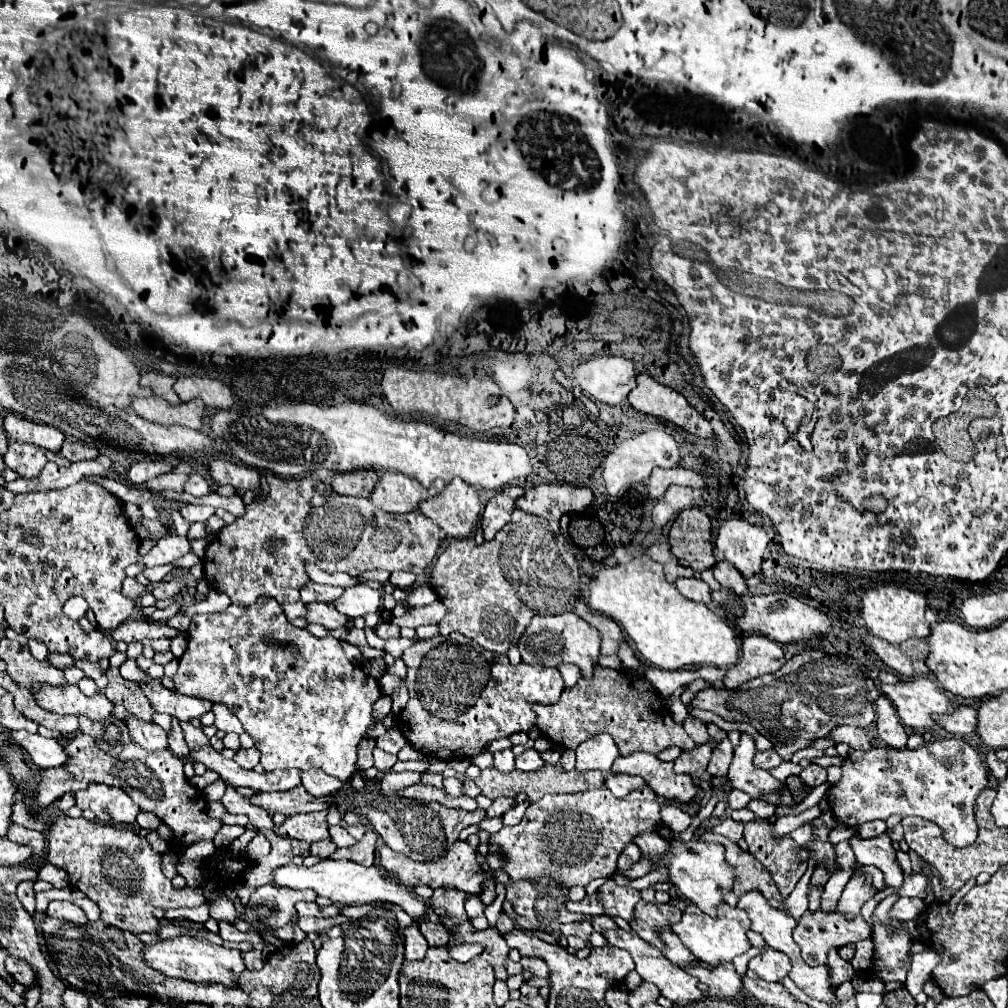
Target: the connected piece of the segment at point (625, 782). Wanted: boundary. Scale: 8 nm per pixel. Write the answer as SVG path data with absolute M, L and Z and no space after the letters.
M608 774L606 776L606 788L612 790L614 796L624 798L636 788L644 788L646 782L640 776L628 776L628 774Z

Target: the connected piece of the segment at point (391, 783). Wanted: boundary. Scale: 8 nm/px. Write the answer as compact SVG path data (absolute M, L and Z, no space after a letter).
M386 772L384 780L382 780L382 790L388 792L402 792L404 788L418 784L420 782L420 772Z

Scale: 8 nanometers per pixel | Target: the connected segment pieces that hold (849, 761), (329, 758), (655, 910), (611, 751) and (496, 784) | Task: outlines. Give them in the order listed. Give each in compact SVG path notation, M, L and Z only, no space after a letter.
M942 738L928 742L916 750L894 750L894 748L872 748L872 750L854 750L842 762L842 778L828 792L828 804L834 816L852 828L872 820L886 820L892 814L902 818L922 816L936 822L946 840L954 846L968 846L978 838L978 824L974 818L974 806L982 790L988 788L988 770L980 760L978 752L964 738Z
M260 596L252 606L230 604L220 614L192 616L188 650L180 658L174 684L180 694L224 702L254 738L266 772L276 768L298 768L302 772L320 768L342 782L354 772L358 744L374 724L372 706L382 696L378 680L366 676L358 664L350 662L336 638L316 638L306 628L292 626L282 606L270 596Z
M640 900L636 908L636 920L632 920L630 926L640 938L648 940L654 948L664 954L666 944L662 942L662 934L658 934L658 930L662 926L676 924L680 918L682 912L670 904L644 904L644 900Z
M598 734L592 740L586 740L586 744L580 744L576 748L576 770L588 772L588 770L602 770L608 772L612 762L620 756L614 740L608 734Z
M496 768L490 770L482 770L482 774L476 778L476 786L482 790L482 794L486 798L498 798L498 796L510 796L508 790L508 778L514 776L514 772L510 774L500 774Z

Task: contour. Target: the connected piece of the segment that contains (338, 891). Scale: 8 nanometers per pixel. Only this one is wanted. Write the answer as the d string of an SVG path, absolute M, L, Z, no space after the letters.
M326 858L326 860L320 860L318 864L314 864L310 868L304 866L304 864L288 862L288 864L274 870L272 884L274 886L286 886L286 888L298 888L298 890L312 888L316 894L330 898L338 906L370 904L370 902L394 902L394 904L400 904L414 920L422 918L422 914L426 914L426 910L428 910L428 904L424 900L416 898L414 892L406 890L396 880L382 876L382 872L376 866L366 868L366 866L360 866L360 864L350 862L350 860Z

